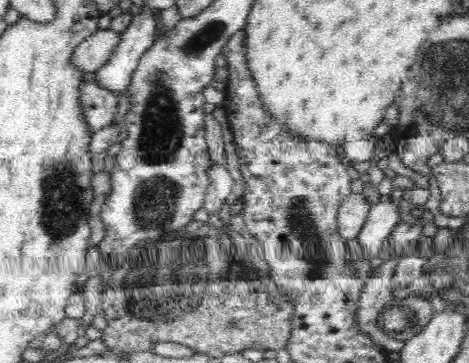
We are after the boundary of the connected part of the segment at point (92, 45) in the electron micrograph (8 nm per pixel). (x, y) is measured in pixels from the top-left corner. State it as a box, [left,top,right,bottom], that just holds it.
[71,28,121,72]

